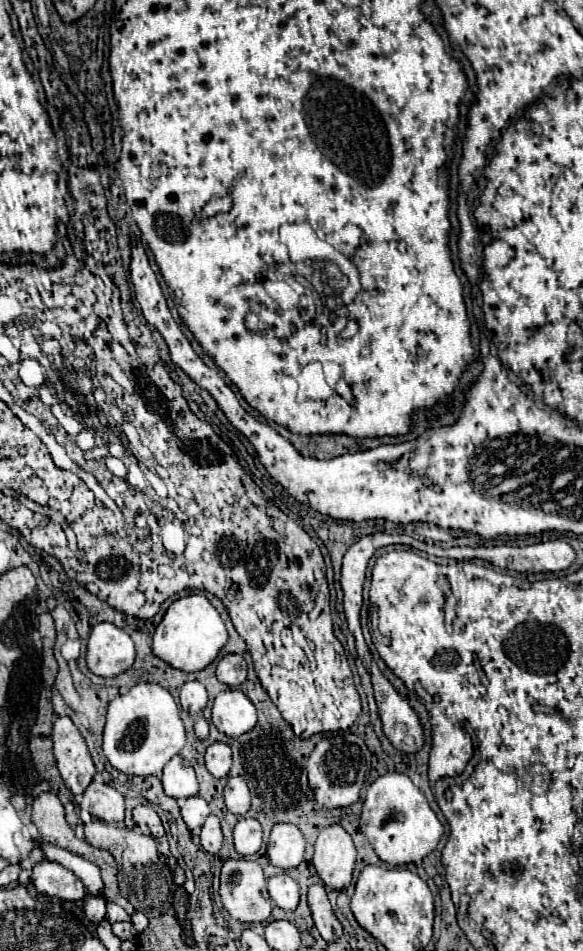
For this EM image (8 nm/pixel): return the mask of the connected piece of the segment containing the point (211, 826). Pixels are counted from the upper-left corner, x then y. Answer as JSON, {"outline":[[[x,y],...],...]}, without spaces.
{"outline":[[[209,815],[205,825],[203,825],[203,831],[201,831],[201,845],[207,853],[211,855],[217,855],[221,845],[223,845],[223,833],[221,833],[221,823],[215,815]]]}

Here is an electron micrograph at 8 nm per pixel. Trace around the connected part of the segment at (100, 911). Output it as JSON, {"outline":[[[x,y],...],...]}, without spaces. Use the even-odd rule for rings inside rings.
{"outline":[[[87,895],[87,897],[85,897],[85,907],[83,907],[83,909],[85,909],[85,915],[87,915],[87,919],[93,921],[95,925],[105,919],[105,907],[105,899],[101,899],[101,897],[93,897],[93,895]]]}

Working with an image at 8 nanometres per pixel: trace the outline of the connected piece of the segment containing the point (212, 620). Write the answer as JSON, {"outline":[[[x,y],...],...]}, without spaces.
{"outline":[[[185,595],[171,603],[163,621],[157,625],[153,635],[153,653],[165,663],[173,665],[181,671],[201,671],[205,669],[227,643],[227,629],[219,615],[219,611],[211,605],[211,601],[201,595]]]}

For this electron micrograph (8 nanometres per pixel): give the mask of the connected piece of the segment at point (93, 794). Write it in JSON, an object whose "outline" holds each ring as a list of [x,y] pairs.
{"outline":[[[99,779],[91,781],[91,785],[85,789],[79,805],[81,805],[81,809],[87,809],[93,817],[97,817],[99,821],[105,821],[105,823],[117,823],[117,821],[123,821],[123,817],[125,817],[123,795],[115,787],[103,783]]]}

